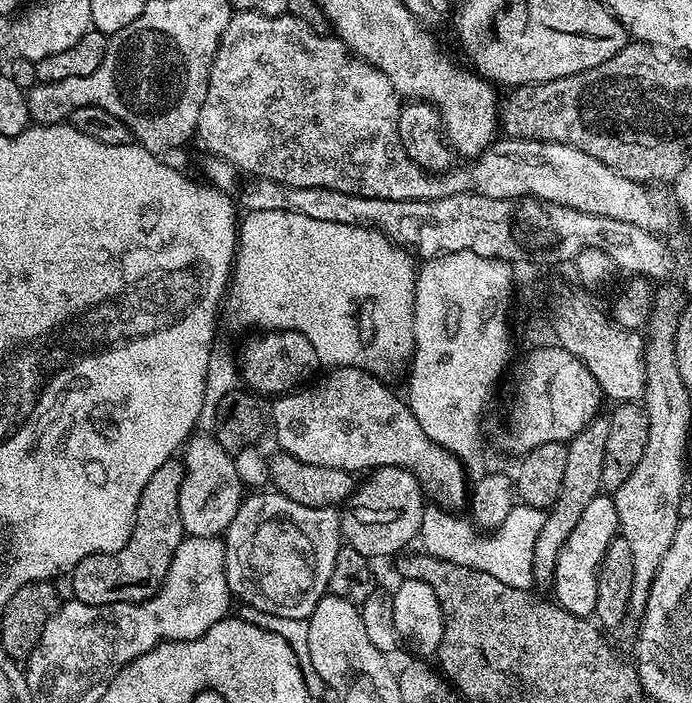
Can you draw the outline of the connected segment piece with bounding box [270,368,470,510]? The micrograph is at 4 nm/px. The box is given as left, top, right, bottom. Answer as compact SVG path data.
M334 368L327 373L329 376L321 375L315 382L309 383L307 386L287 394L280 394L275 397L276 400L270 404L270 432L276 435L276 448L279 451L290 454L294 458L298 458L302 462L310 462L312 466L330 466L331 468L341 468L347 472L353 474L359 473L359 468L363 470L375 470L382 466L390 466L391 464L398 464L408 472L412 472L416 475L416 481L420 483L421 488L429 497L432 496L437 505L445 510L457 510L456 508L465 507L466 497L470 492L469 481L464 481L464 468L459 456L453 454L450 450L446 450L442 446L438 446L430 438L426 438L426 434L422 430L422 426L418 426L418 418L414 418L414 414L408 409L407 403L403 399L400 400L383 384L379 375L371 372L365 372L362 368Z

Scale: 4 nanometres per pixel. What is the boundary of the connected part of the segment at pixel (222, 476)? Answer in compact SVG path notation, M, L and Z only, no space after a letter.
M193 434L182 449L184 478L182 490L178 490L178 514L182 514L182 526L189 536L223 537L234 522L238 506L244 501L246 488L240 483L235 470L233 453L226 451L212 434Z

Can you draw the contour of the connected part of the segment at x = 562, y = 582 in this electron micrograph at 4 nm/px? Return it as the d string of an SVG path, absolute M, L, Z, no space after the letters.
M606 494L596 496L586 506L578 523L570 532L562 550L559 551L555 574L552 579L553 597L561 608L575 616L591 617L597 606L597 571L605 556L606 547L618 534L616 523L616 503L613 497Z

